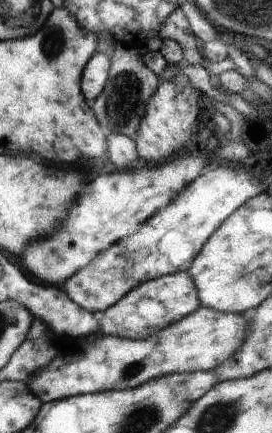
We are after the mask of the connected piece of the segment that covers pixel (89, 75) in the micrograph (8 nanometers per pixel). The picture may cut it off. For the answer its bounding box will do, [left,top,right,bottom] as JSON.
[81,52,110,102]

